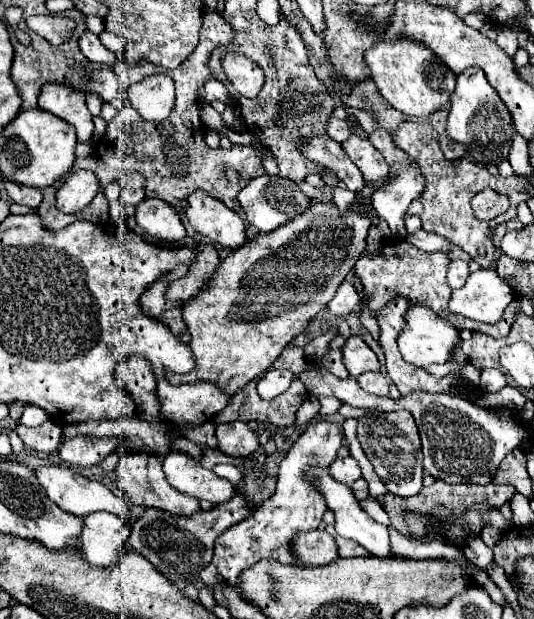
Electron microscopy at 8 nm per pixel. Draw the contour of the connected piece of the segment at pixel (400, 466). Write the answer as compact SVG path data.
M408 411L394 413L372 413L370 415L370 437L358 439L366 457L374 465L374 471L384 481L392 495L410 497L422 489L422 451L416 423Z

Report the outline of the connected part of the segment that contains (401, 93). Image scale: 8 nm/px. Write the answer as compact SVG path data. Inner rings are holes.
M404 39L392 45L376 43L364 53L364 59L372 71L372 81L376 83L378 93L404 115L426 117L448 107L456 85L456 75L426 47Z

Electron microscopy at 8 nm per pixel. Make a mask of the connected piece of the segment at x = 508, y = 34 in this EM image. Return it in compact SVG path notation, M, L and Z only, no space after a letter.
M502 29L496 37L496 45L500 49L504 49L504 53L508 53L510 57L514 57L514 53L518 51L518 41L516 41L516 31L514 29Z

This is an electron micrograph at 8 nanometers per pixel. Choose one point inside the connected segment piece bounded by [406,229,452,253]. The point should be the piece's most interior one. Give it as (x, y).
(423, 240)

